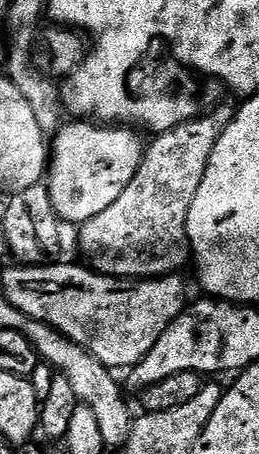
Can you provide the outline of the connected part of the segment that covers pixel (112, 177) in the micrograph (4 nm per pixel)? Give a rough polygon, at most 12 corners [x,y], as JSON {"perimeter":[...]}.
{"perimeter":[[61,125],[46,184],[61,222],[102,215],[146,145],[132,127]]}

